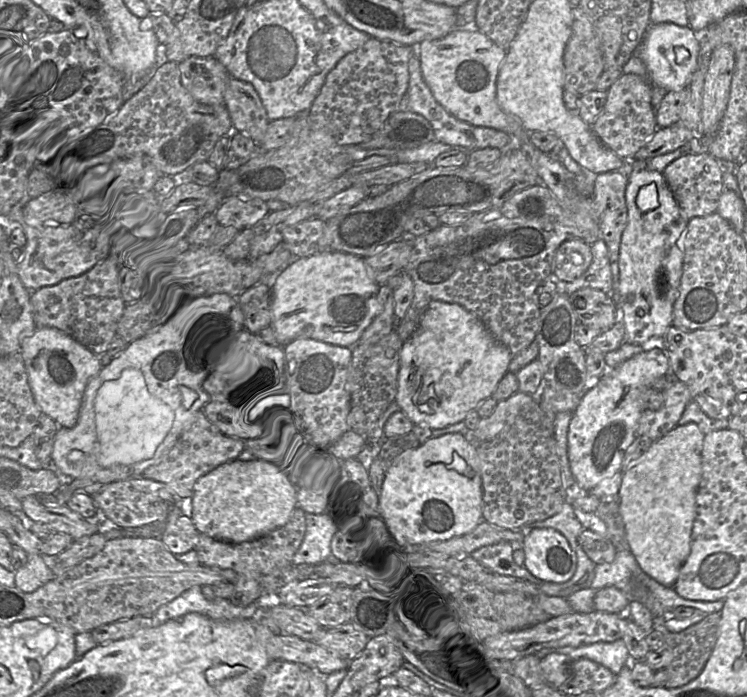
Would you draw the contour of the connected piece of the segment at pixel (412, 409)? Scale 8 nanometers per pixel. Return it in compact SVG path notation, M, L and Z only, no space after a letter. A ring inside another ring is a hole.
M432 301L423 312L417 329L400 350L395 402L399 411L417 426L439 429L464 421L470 410L477 411L492 396L508 371L511 359L509 349L493 337L474 313L456 303Z

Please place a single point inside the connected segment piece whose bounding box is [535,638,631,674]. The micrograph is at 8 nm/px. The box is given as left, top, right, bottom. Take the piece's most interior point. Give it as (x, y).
(614, 655)

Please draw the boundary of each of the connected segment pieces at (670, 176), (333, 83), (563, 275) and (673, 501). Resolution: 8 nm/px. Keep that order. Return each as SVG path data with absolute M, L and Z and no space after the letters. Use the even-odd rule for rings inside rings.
M686 153L669 163L662 175L685 219L717 212L724 189L723 169L721 162L709 153Z
M370 37L361 47L345 55L327 74L325 82L307 112L313 129L323 131L340 146L357 146L380 132L386 119L396 111L409 82L408 64L414 48Z
M569 238L557 248L553 259L556 280L567 283L580 277L593 259L591 246L579 238Z
M695 423L677 425L623 472L618 501L627 542L641 569L666 587L673 587L691 551L704 436Z

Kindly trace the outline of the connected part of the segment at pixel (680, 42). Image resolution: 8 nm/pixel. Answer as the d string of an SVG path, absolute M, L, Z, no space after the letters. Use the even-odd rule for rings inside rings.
M674 23L651 24L642 43L638 47L638 55L646 66L650 82L664 88L666 91L681 91L687 89L693 73L698 68L699 51L700 45L696 38L695 31L693 31L689 25L682 27ZM677 46L685 47L690 53L690 58L683 64L676 62L675 47Z

